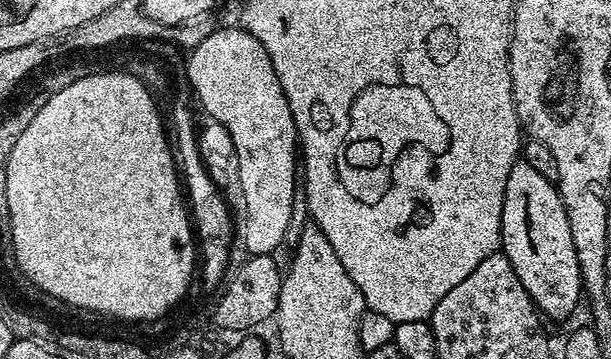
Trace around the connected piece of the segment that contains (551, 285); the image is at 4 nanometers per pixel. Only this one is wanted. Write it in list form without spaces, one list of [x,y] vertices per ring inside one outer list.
[[[521,160],[512,164],[512,172],[508,172],[508,184],[504,188],[500,250],[543,315],[566,318],[577,308],[578,301],[583,301],[580,260],[576,260],[568,212],[558,194],[557,185],[544,180],[532,164]]]

